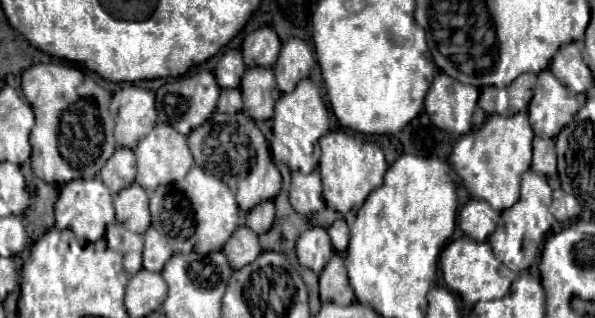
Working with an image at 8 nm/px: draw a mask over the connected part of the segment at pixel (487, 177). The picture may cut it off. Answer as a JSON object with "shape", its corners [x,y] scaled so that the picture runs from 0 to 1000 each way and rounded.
{"shape":[[[867,355],[861,368],[820,362],[817,387],[803,412],[770,437],[760,462],[756,506],[797,626],[813,626],[834,664],[847,664],[874,626],[874,557],[894,513],[894,437],[897,412],[887,387],[887,355]]]}

